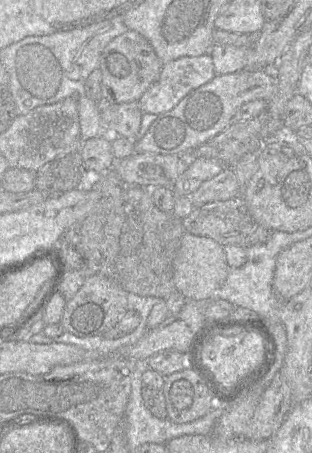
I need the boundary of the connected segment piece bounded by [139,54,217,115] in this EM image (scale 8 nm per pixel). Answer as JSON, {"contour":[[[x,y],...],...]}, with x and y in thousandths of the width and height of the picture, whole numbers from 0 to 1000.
{"contour":[[[673,121],[580,126],[522,141],[510,174],[446,221],[465,249],[519,252],[551,243],[599,208],[676,179],[689,161]]]}

